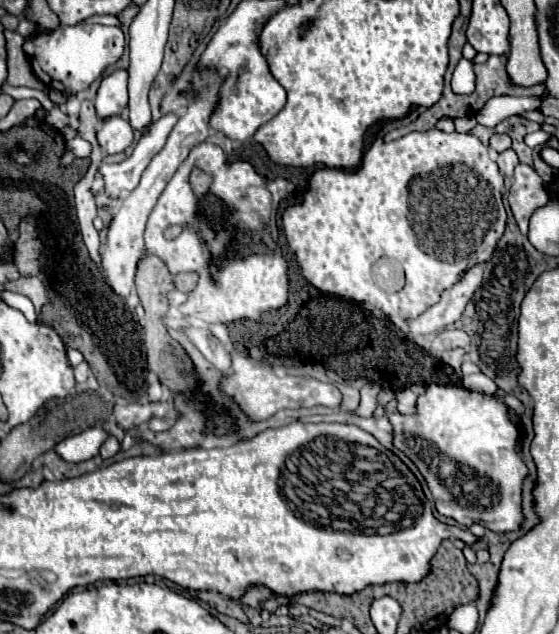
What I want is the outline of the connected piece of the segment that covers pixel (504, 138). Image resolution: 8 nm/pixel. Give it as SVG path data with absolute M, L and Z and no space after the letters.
M493 134L491 140L489 140L489 148L497 150L497 152L503 152L511 146L511 138L507 134Z

